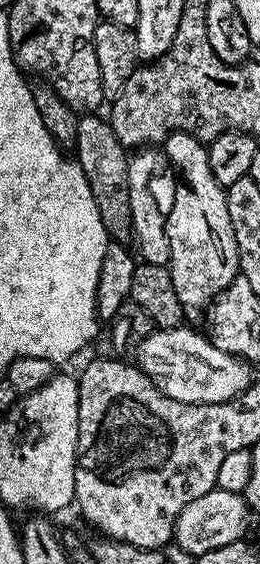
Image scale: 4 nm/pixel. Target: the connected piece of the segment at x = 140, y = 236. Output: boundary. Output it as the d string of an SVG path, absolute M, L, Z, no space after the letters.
M142 148L138 155L130 158L128 168L128 200L130 201L130 228L132 242L139 259L148 264L160 264L169 267L170 241L166 231L166 217L176 200L176 188L179 183L171 180L166 186L166 194L154 194L154 185L158 182L158 169L164 166L164 154L158 148Z

